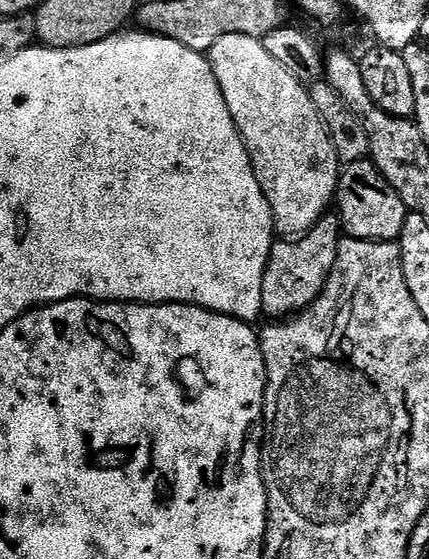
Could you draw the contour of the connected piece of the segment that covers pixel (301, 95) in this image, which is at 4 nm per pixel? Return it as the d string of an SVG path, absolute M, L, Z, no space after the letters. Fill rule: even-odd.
M228 34L215 40L207 57L215 72L215 80L219 80L223 100L227 100L227 108L243 136L255 180L259 180L259 188L263 188L271 204L276 233L286 239L307 233L324 214L330 213L337 196L337 181L341 179L343 166L337 160L335 144L319 112L315 112L315 104L311 104L306 83L287 72L287 68L283 68L283 64L279 64L279 60L275 60L275 56L267 52L265 43L260 38Z

